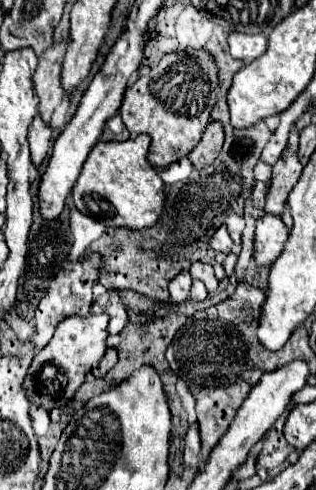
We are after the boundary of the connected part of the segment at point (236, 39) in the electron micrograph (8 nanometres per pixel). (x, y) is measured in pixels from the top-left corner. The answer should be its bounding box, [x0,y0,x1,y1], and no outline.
[228,32,268,62]

